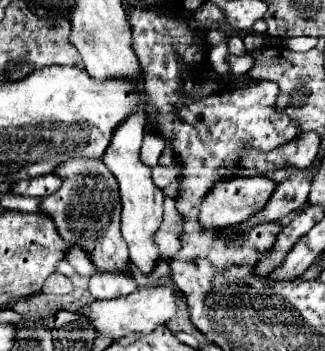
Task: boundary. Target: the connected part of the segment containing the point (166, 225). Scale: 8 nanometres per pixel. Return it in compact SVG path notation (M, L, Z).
M164 198L164 220L152 238L160 258L170 262L182 250L182 236L184 236L184 218L176 210L176 198Z

